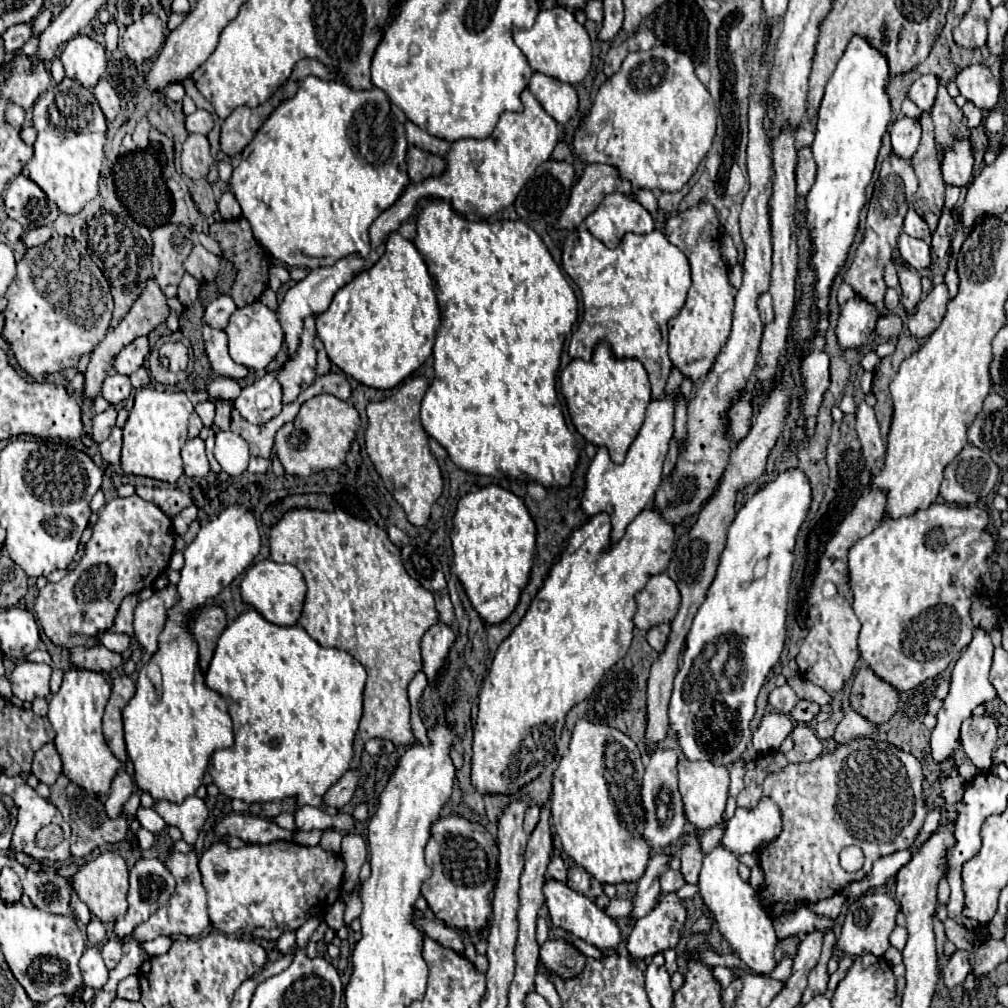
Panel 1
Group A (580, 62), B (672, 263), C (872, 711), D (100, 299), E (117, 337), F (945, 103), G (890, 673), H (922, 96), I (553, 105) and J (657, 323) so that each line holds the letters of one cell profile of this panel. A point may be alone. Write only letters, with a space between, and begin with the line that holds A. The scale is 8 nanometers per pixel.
A
B J
C
D
E
F
G
H
I

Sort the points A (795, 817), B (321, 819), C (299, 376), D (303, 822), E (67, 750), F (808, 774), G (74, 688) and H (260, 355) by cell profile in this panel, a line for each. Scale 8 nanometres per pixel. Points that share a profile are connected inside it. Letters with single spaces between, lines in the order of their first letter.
A F
B D
C
E G
H

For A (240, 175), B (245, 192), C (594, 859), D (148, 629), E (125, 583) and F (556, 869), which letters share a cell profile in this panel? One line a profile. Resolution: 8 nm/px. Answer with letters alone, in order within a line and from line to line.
A B
C
D
E
F

